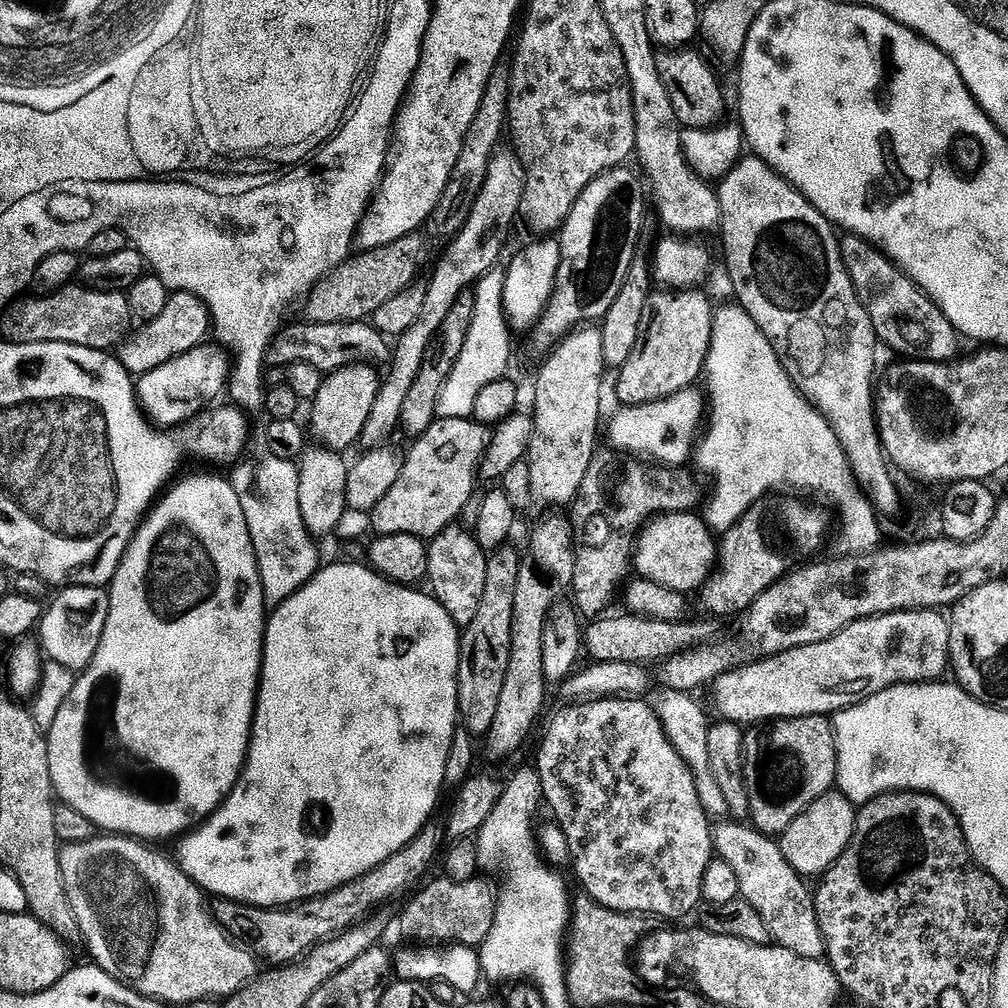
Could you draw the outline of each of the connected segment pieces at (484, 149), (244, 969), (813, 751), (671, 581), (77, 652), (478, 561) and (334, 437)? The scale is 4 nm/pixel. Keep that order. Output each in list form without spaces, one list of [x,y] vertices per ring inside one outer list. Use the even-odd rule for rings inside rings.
[[[497,66],[484,88],[482,102],[478,106],[478,112],[474,114],[474,120],[470,122],[468,133],[464,136],[456,165],[452,167],[452,173],[446,182],[446,190],[440,201],[436,203],[436,208],[430,217],[430,229],[432,228],[436,236],[445,236],[445,238],[455,236],[462,230],[466,218],[470,218],[470,210],[488,177],[488,167],[492,157],[497,155],[499,148],[496,147],[500,144],[500,135],[505,135],[506,132],[509,75],[507,67]]]
[[[97,834],[91,840],[79,840],[77,844],[64,844],[60,849],[60,868],[66,873],[64,877],[66,908],[72,911],[72,916],[76,919],[76,928],[84,935],[84,944],[88,947],[89,954],[96,959],[93,960],[95,967],[102,969],[106,974],[110,974],[119,984],[127,984],[135,992],[139,992],[141,996],[150,996],[152,999],[161,1001],[165,1005],[180,1004],[180,1006],[187,1006],[187,1004],[195,1000],[233,996],[235,992],[239,992],[245,984],[249,983],[249,953],[245,949],[236,947],[228,939],[228,936],[217,927],[215,921],[207,912],[206,900],[204,904],[204,899],[206,899],[205,893],[188,877],[179,863],[175,859],[167,860],[162,853],[155,852],[152,848],[155,847],[127,836]]]
[[[803,716],[802,718],[777,720],[769,723],[763,731],[764,730],[765,732],[760,736],[760,749],[757,750],[756,756],[748,754],[745,755],[744,758],[744,766],[742,769],[742,777],[744,776],[744,792],[748,795],[748,812],[752,815],[751,823],[754,827],[765,834],[779,834],[786,830],[786,826],[790,826],[790,822],[794,822],[794,818],[798,818],[798,814],[802,814],[802,810],[806,810],[806,806],[810,806],[818,798],[822,798],[822,794],[833,791],[836,782],[836,729],[833,721],[829,719],[829,717]]]
[[[695,511],[670,512],[667,516],[657,516],[651,522],[643,525],[639,533],[640,541],[634,544],[634,568],[643,579],[653,580],[663,588],[685,594],[699,593],[704,584],[712,577],[718,564],[718,540],[713,529],[709,528],[703,519],[696,517]]]
[[[67,587],[55,593],[56,601],[47,605],[38,625],[38,640],[48,660],[58,662],[77,674],[90,666],[102,634],[106,630],[106,618],[110,610],[108,588]]]
[[[451,526],[431,537],[426,580],[432,583],[431,595],[451,614],[457,626],[474,622],[474,614],[478,614],[478,602],[482,600],[482,590],[486,588],[487,565],[488,556],[467,527]]]
[[[353,362],[336,372],[329,372],[321,379],[316,399],[311,401],[312,428],[325,447],[337,454],[344,454],[351,444],[360,439],[366,426],[366,418],[370,418],[370,410],[374,410],[374,402],[380,393],[382,376],[379,376],[368,362]]]

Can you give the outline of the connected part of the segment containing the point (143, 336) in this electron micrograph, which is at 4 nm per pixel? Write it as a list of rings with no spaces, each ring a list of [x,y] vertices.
[[[175,291],[168,297],[167,304],[162,313],[154,322],[141,325],[135,332],[131,331],[117,345],[116,357],[124,369],[132,376],[141,376],[150,370],[157,369],[172,357],[194,349],[207,339],[211,327],[211,313],[196,295],[189,292]]]

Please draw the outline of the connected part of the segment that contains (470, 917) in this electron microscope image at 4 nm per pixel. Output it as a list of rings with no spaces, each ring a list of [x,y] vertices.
[[[439,878],[428,884],[400,912],[400,932],[405,941],[419,942],[424,946],[451,946],[465,944],[467,948],[476,948],[482,943],[492,919],[493,905],[490,892],[480,884],[479,879],[461,884],[453,884]]]

